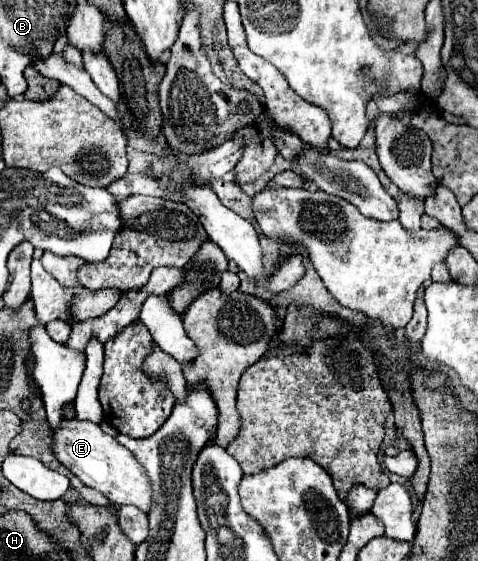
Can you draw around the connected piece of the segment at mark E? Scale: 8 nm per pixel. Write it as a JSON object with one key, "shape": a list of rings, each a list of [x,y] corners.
{"shape":[[[63,420],[57,430],[53,430],[53,444],[51,450],[55,458],[71,470],[85,486],[103,492],[113,504],[133,504],[143,512],[151,510],[151,482],[147,480],[139,462],[121,446],[113,436],[107,436],[99,424],[87,420]]]}

